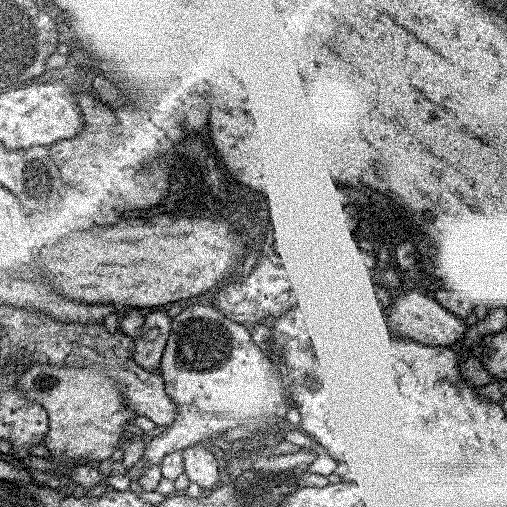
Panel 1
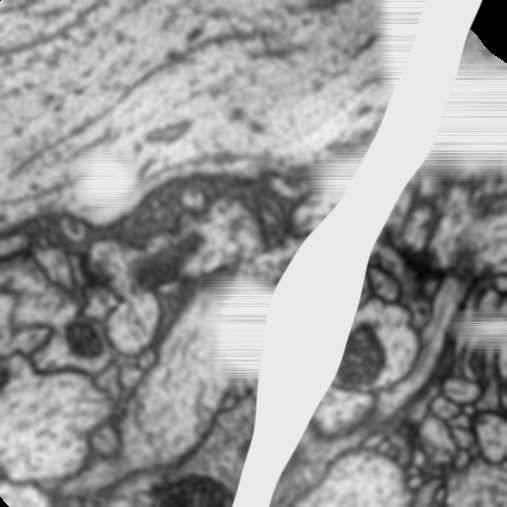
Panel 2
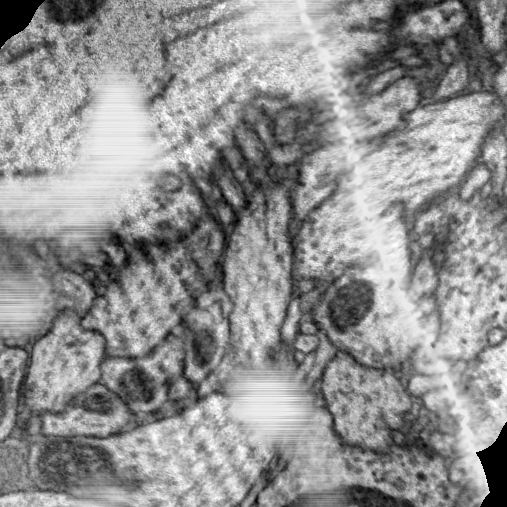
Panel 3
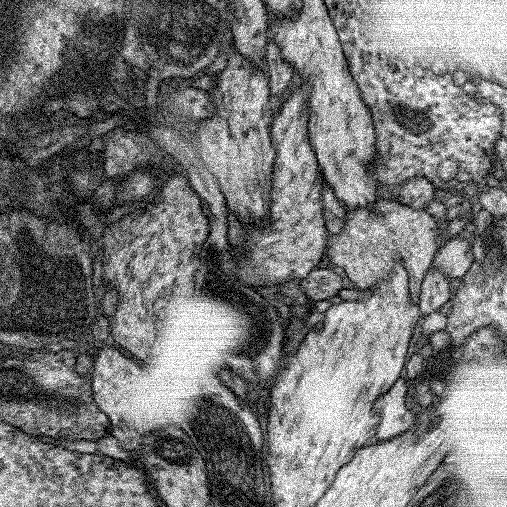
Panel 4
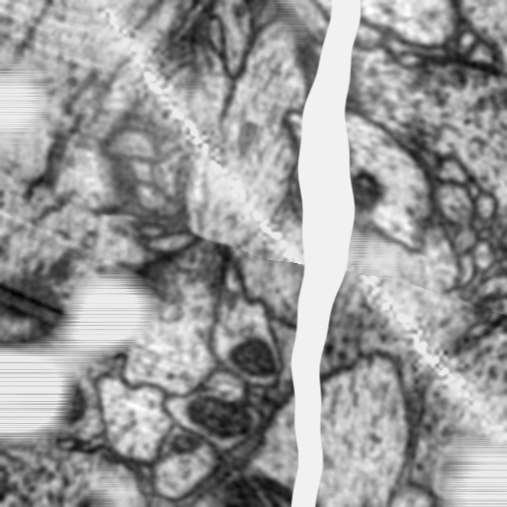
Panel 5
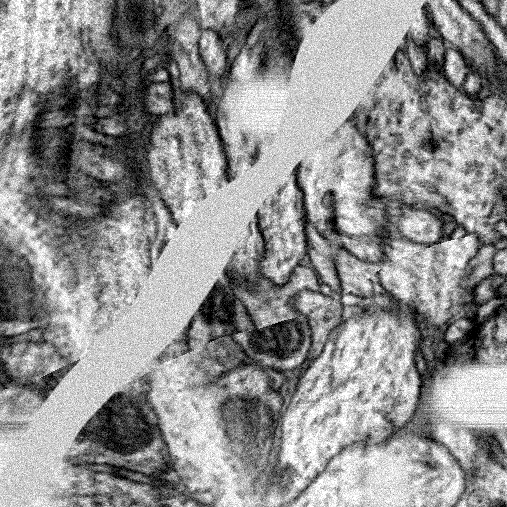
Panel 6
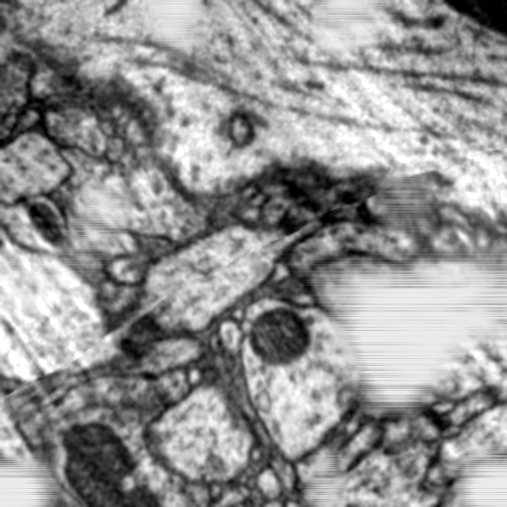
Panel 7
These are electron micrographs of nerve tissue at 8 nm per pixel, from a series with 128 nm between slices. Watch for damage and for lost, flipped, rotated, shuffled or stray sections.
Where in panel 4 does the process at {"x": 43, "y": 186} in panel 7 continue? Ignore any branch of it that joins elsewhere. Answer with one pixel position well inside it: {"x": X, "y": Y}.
{"x": 123, "y": 389}

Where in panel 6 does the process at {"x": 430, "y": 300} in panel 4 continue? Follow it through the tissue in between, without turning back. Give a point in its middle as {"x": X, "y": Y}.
{"x": 480, "y": 268}

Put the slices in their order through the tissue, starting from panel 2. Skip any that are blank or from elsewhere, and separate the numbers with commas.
2, 1, 7, 3, 5, 6, 4

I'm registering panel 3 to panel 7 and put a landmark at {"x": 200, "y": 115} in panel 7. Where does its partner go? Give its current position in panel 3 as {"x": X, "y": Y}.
{"x": 132, "y": 205}

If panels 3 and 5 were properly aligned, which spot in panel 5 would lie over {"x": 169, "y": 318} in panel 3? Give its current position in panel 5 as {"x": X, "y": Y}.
{"x": 211, "y": 357}

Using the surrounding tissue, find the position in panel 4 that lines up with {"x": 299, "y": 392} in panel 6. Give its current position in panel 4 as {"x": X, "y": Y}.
{"x": 272, "y": 425}

